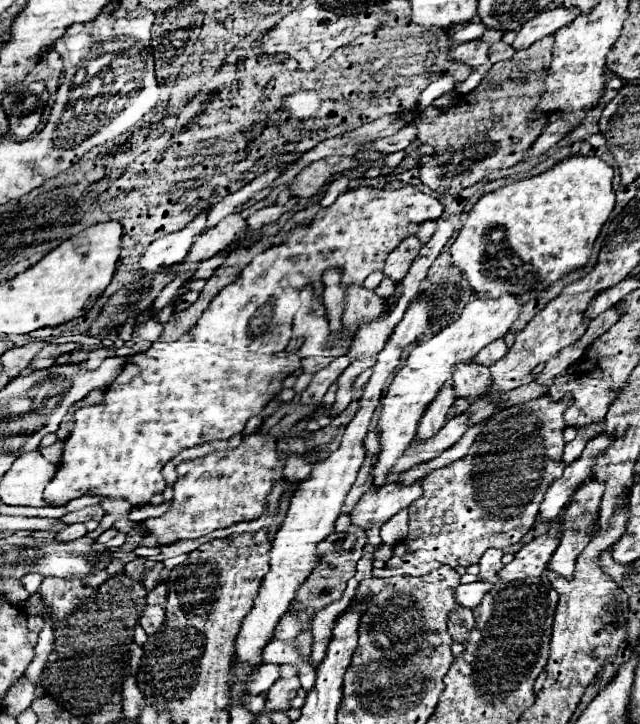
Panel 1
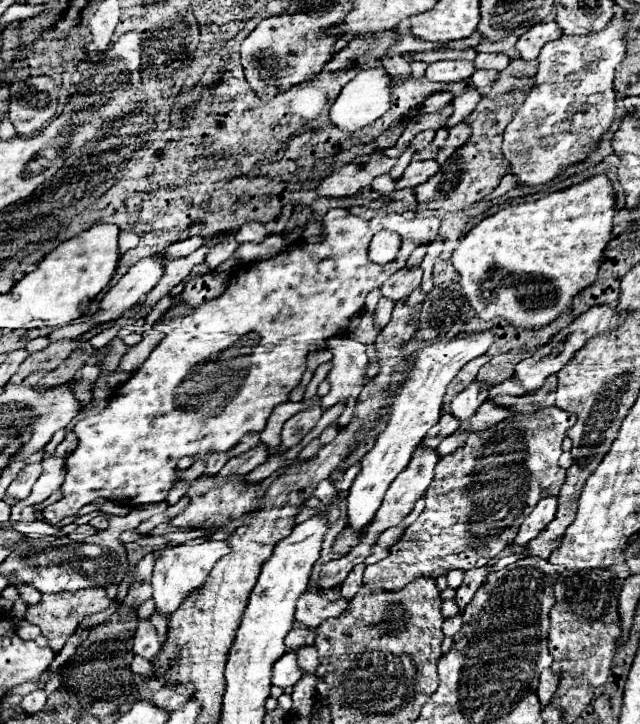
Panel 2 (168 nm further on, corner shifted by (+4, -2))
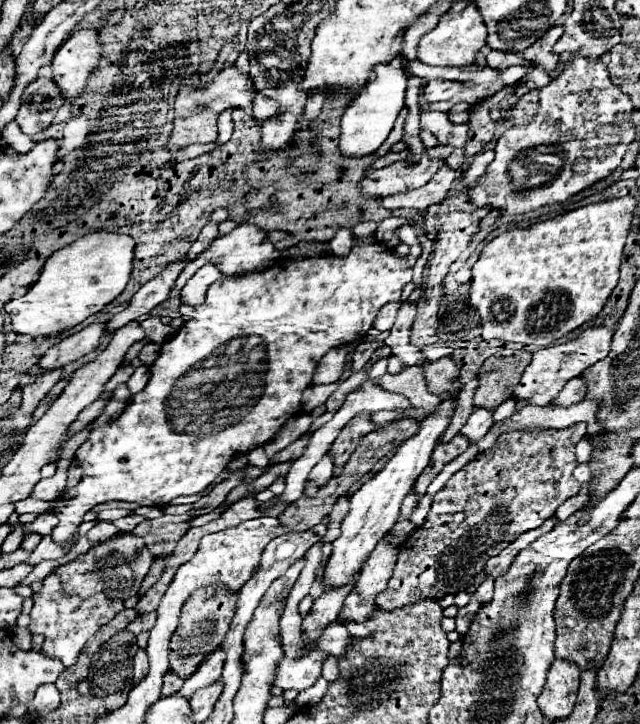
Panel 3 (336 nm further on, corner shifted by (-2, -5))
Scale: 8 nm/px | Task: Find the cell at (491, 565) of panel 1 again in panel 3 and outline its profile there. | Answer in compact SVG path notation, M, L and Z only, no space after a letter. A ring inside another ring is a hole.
M472 595L472 601L466 607L462 607L456 615L456 631L460 637L464 637L468 633L468 627L474 621L478 611L480 611L480 605L474 605L474 595Z

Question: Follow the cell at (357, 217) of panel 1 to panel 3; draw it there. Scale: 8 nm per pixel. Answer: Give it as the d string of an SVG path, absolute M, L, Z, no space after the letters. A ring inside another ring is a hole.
M404 225L402 229L398 229L398 237L410 245L410 255L406 261L406 265L402 265L402 259L400 257L394 257L394 253L382 245L382 243L376 243L374 237L368 237L364 241L356 239L354 241L354 247L350 251L350 255L346 257L334 257L334 255L326 255L326 257L308 257L308 259L292 259L292 261L286 261L284 265L274 265L262 273L242 273L242 275L222 275L214 285L210 285L208 289L208 295L206 295L206 301L198 307L188 307L188 305L180 305L180 313L182 313L182 319L184 319L184 325L178 329L178 333L174 333L166 343L162 343L162 351L158 355L158 359L154 361L154 365L150 367L150 381L148 385L132 395L132 399L128 401L126 409L122 411L122 415L102 427L96 427L90 435L90 439L76 451L76 461L82 465L84 469L84 475L82 479L68 491L64 491L60 495L60 499L64 501L62 507L54 509L56 517L60 519L58 525L54 527L52 531L52 539L60 545L60 547L66 547L70 549L74 543L76 543L76 533L78 533L78 527L82 523L82 517L94 509L96 505L100 503L108 503L108 501L130 501L130 503L138 503L138 505L164 505L168 501L172 501L174 497L180 497L180 495L202 495L204 491L208 491L208 487L214 483L214 479L226 469L226 465L230 463L230 459L238 453L250 453L262 445L266 445L280 429L282 425L300 413L300 407L302 407L302 391L306 387L312 385L312 375L314 375L314 369L318 367L320 359L334 347L340 347L340 345L348 345L348 343L354 343L354 341L360 341L366 337L368 329L374 325L376 317L378 317L378 311L390 303L390 301L400 301L400 293L404 289L404 285L408 285L412 281L412 267L414 267L414 261L416 257L420 255L420 241L418 241L418 235L414 233L412 227Z

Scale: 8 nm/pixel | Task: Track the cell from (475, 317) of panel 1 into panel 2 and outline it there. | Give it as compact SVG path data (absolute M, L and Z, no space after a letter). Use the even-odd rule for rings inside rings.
M492 330L482 332L470 332L464 336L454 336L450 340L434 342L422 350L416 350L410 360L412 368L408 372L408 378L402 382L398 394L394 396L394 402L390 406L390 412L386 416L386 426L378 434L372 450L362 458L362 470L356 476L350 494L348 494L348 526L354 530L362 530L368 522L372 522L376 510L380 508L380 502L384 498L384 492L388 484L400 474L400 470L406 468L410 462L416 446L422 442L426 432L438 422L442 398L446 394L448 382L456 376L456 372L470 362L476 356L486 354L490 344L494 342Z

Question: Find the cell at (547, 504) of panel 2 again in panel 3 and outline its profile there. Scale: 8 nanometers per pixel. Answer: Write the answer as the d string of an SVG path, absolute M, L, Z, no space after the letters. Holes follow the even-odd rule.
M550 517L550 521L544 521L542 527L534 529L534 531L530 531L530 533L524 533L522 537L518 537L518 541L512 541L512 543L510 543L506 549L502 549L496 557L490 557L490 561L486 563L486 569L484 569L486 577L496 579L496 577L500 577L500 575L504 575L506 569L510 567L510 563L514 561L516 553L520 553L522 549L526 549L526 545L530 545L530 541L534 541L534 537L540 537L542 533L546 533L546 529L552 529L556 523L558 523L558 521L556 521L554 517Z

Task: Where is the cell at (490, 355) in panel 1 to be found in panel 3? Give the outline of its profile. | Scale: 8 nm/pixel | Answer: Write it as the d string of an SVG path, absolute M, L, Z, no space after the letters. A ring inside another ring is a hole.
M472 379L472 381L468 381L468 383L464 385L462 393L460 393L458 399L456 399L456 411L454 411L454 415L452 415L452 421L450 421L450 425L446 427L446 431L442 433L440 443L448 443L450 439L454 439L454 437L460 433L462 423L470 417L470 413L472 413L472 409L474 409L474 407L472 407L474 389L476 389L476 379Z

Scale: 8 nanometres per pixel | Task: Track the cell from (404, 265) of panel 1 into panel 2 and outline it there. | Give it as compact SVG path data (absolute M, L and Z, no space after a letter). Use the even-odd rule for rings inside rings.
M412 266L412 268L400 268L396 270L382 286L382 294L392 298L394 302L406 298L414 288L420 286L422 280L422 268Z

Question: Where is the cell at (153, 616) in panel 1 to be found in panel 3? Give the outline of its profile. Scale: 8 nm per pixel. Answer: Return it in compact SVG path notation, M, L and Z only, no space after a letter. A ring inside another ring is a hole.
M138 651L134 655L134 677L132 677L134 683L142 681L146 677L146 673L148 673L148 657L146 657L146 651Z

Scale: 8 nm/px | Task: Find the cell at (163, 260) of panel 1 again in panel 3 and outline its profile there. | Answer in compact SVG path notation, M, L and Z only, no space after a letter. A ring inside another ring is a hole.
M96 321L96 323L88 325L86 329L82 329L80 333L74 333L74 335L62 339L58 345L50 347L38 363L42 367L42 371L66 367L68 363L80 359L82 355L98 349L100 339L104 335L104 325L106 325L104 321L100 321L100 323Z

